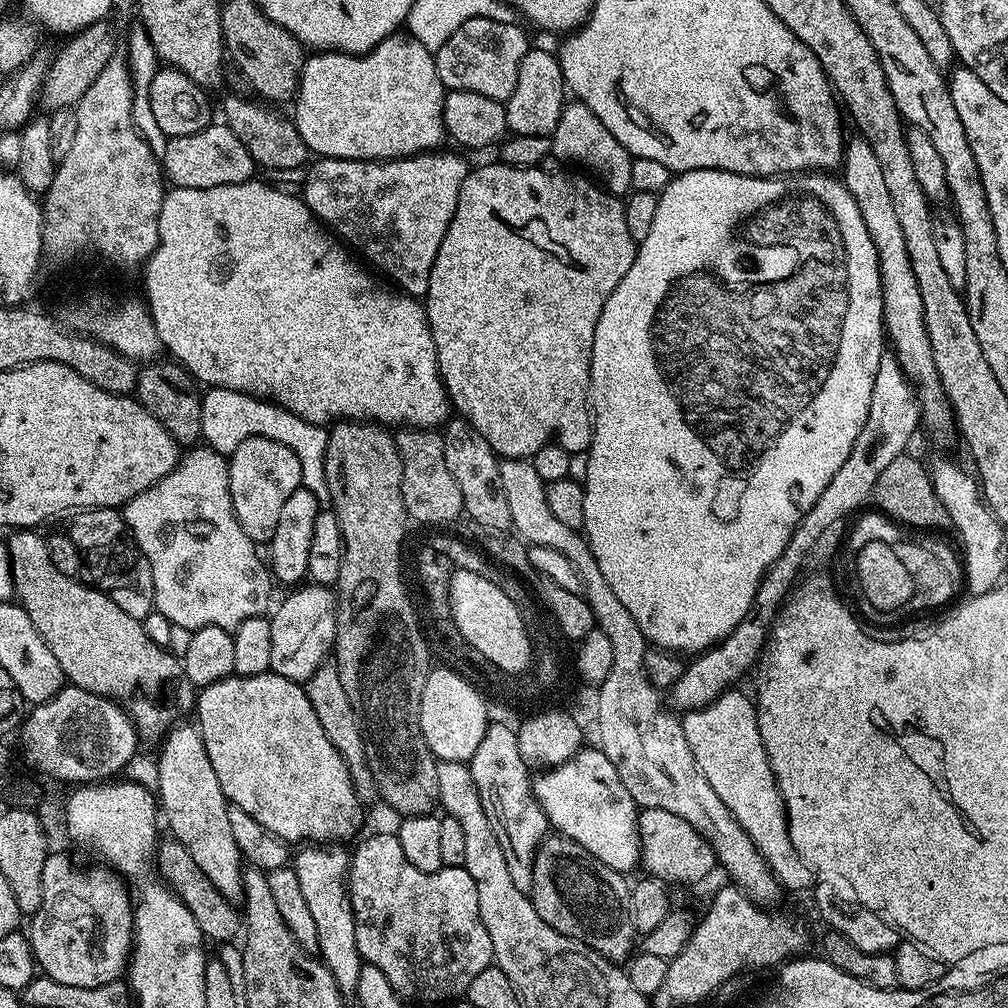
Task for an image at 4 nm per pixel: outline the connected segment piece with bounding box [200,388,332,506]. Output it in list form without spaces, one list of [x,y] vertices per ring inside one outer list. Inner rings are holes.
[[[208,388],[203,393],[202,406],[202,437],[207,447],[219,453],[230,454],[242,442],[251,436],[274,438],[280,440],[282,446],[290,446],[294,454],[298,454],[298,462],[302,466],[300,483],[314,498],[318,498],[321,506],[331,505],[330,486],[326,486],[326,470],[324,455],[328,433],[319,424],[307,424],[293,412],[280,408],[271,400],[260,400],[257,396],[248,396],[245,392],[235,392],[225,388]],[[206,393],[206,394],[205,394]]]

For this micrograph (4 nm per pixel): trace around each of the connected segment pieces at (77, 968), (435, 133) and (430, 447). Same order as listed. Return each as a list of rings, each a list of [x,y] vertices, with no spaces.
[[[53,851],[42,866],[42,902],[31,917],[32,929],[26,935],[32,941],[32,956],[39,971],[54,978],[54,982],[66,982],[66,986],[102,986],[125,975],[134,943],[134,900],[128,896],[125,881],[111,867],[99,866],[83,872],[72,865],[72,860]]]
[[[393,34],[372,48],[370,52],[364,53],[362,58],[349,58],[344,52],[321,51],[317,51],[315,56],[316,60],[305,59],[304,68],[300,71],[300,87],[297,88],[294,97],[294,105],[296,104],[294,123],[298,134],[302,134],[302,142],[306,142],[309,153],[330,160],[401,160],[403,156],[416,156],[419,152],[439,149],[443,145],[440,143],[445,143],[446,133],[442,118],[442,106],[446,89],[443,84],[438,82],[436,62],[435,59],[430,58],[426,46],[415,43],[407,34]]]
[[[401,427],[395,433],[396,449],[402,458],[402,502],[408,511],[409,521],[420,524],[452,524],[464,512],[462,490],[458,490],[458,482],[446,466],[444,438],[439,431],[431,428]]]

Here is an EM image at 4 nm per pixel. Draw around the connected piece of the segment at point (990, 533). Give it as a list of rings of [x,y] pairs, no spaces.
[[[938,460],[930,466],[932,485],[946,506],[951,525],[957,528],[962,542],[963,579],[968,594],[981,596],[996,588],[1003,581],[1006,570],[1004,548],[1005,529],[983,501],[977,479],[950,460]]]

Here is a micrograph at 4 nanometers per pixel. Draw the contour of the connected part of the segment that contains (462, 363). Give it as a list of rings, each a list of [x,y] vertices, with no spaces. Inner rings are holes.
[[[499,162],[484,164],[481,168],[473,167],[462,182],[454,218],[450,218],[446,238],[442,238],[442,246],[438,246],[438,258],[434,258],[434,266],[430,270],[426,297],[428,325],[434,338],[438,370],[451,407],[460,411],[457,412],[459,419],[474,426],[474,430],[478,430],[478,434],[490,442],[497,457],[508,460],[528,460],[549,442],[561,444],[567,452],[573,454],[587,453],[592,447],[594,417],[590,411],[590,389],[594,330],[598,330],[598,318],[606,306],[606,298],[610,298],[610,294],[614,294],[614,286],[626,278],[626,270],[630,270],[636,257],[638,241],[630,238],[630,230],[626,227],[624,200],[604,191],[599,183],[593,182],[587,175],[571,176],[569,172],[563,170],[547,175],[542,174],[538,167],[515,168]]]

